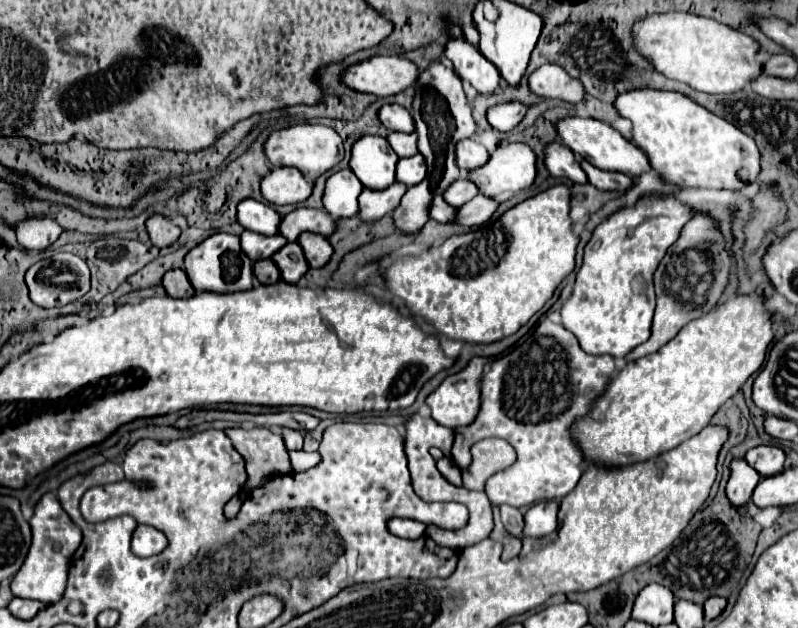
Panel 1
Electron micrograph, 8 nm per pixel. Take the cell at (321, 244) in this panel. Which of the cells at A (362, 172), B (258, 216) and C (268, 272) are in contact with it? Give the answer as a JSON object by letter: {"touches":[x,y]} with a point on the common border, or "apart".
{"A":"apart","B":"apart","C":"apart"}

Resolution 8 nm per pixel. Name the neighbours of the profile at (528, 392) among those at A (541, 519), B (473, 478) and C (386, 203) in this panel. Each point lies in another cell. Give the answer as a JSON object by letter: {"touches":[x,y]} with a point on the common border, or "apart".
{"A":{"touches":[542,500]},"B":{"touches":[500,470]},"C":"apart"}

